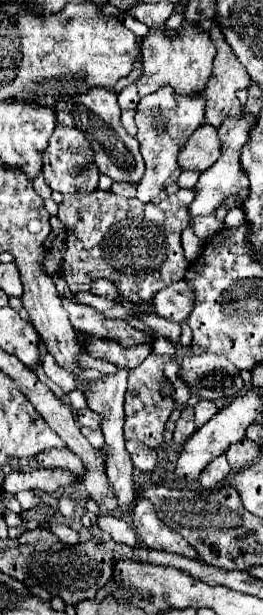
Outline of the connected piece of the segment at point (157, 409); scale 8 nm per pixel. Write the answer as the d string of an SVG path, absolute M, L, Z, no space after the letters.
M151 352L143 360L143 364L139 364L139 368L129 370L129 386L125 392L125 438L143 442L149 448L159 448L163 444L165 422L175 410L175 398L163 394L163 386L169 382L169 378L163 372L167 360L171 358Z

